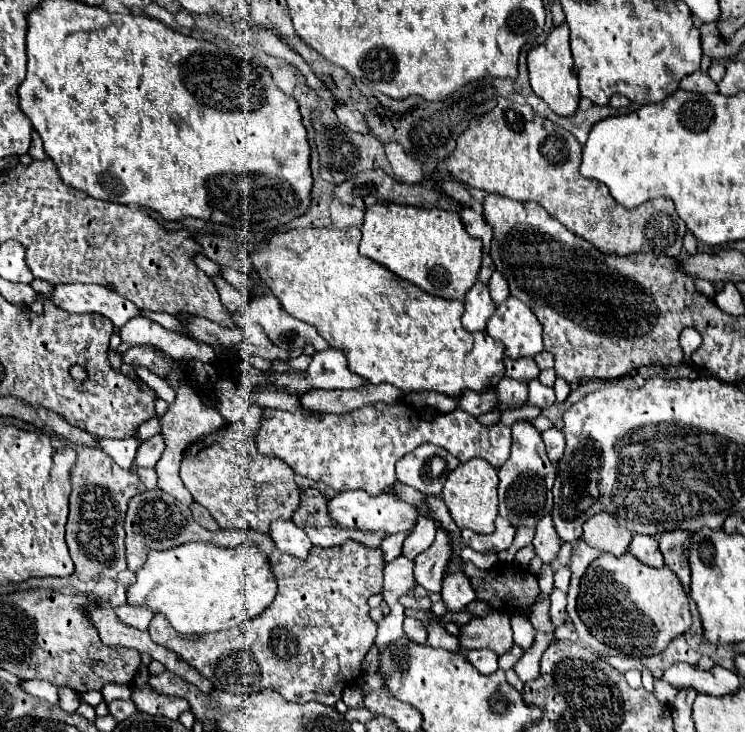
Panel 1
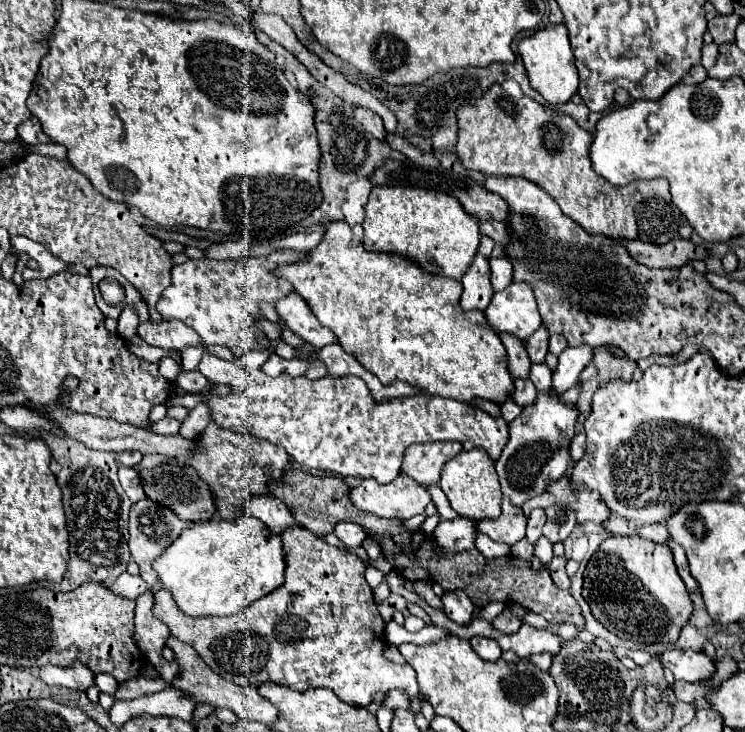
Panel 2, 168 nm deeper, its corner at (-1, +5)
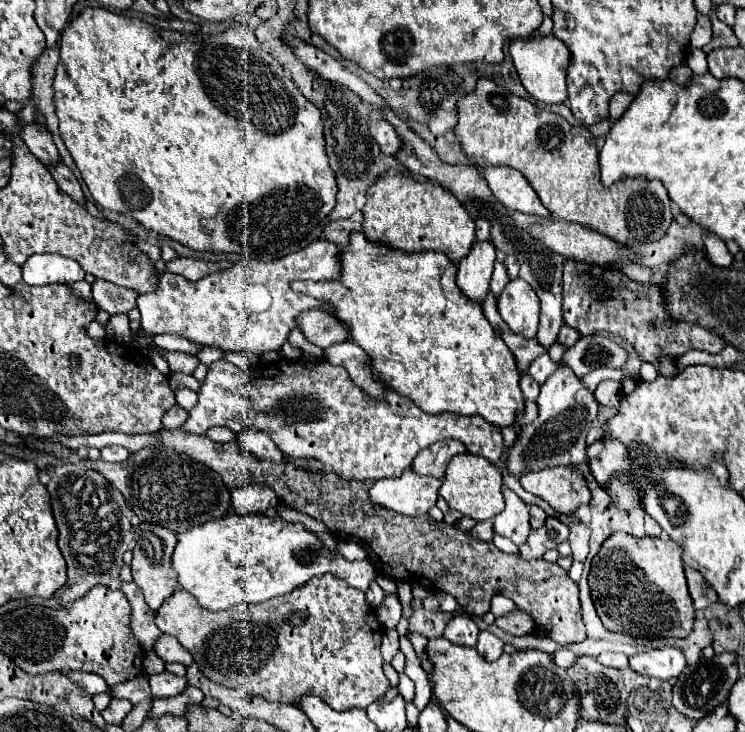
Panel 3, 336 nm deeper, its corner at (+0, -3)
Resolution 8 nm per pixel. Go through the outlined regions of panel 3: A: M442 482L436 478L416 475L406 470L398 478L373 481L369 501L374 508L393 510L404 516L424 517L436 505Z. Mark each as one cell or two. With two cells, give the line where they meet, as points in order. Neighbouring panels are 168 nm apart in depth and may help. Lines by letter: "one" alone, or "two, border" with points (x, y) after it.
A: one

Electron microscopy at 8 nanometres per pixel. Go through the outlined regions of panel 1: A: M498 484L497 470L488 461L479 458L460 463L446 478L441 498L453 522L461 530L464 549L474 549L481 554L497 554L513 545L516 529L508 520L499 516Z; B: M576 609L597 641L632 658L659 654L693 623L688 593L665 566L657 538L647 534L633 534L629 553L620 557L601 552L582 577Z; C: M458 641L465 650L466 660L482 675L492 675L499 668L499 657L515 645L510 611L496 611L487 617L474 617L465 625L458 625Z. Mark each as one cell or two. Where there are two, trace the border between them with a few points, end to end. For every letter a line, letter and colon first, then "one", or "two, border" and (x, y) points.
A: two, border (498, 515), (494, 519), (494, 529), (490, 534), (477, 533), (467, 528), (461, 530)
B: two, border (629, 553), (649, 566), (664, 566)
C: two, border (466, 651), (476, 648), (488, 648), (498, 657)

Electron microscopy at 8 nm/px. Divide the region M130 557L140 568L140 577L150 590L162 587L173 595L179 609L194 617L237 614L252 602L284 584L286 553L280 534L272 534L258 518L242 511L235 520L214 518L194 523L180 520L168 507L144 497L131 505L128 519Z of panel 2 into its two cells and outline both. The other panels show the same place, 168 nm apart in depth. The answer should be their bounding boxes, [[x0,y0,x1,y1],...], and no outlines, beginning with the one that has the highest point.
[[128,497,192,590],[153,511,286,617]]

